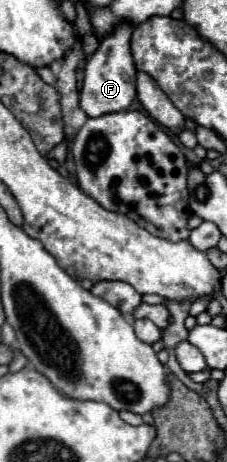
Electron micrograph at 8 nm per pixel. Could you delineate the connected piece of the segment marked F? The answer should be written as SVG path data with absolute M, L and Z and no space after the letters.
M130 22L116 24L114 30L102 38L100 48L86 60L80 106L90 118L110 114L110 112L122 112L136 98L136 66L130 54L132 30L134 26Z

